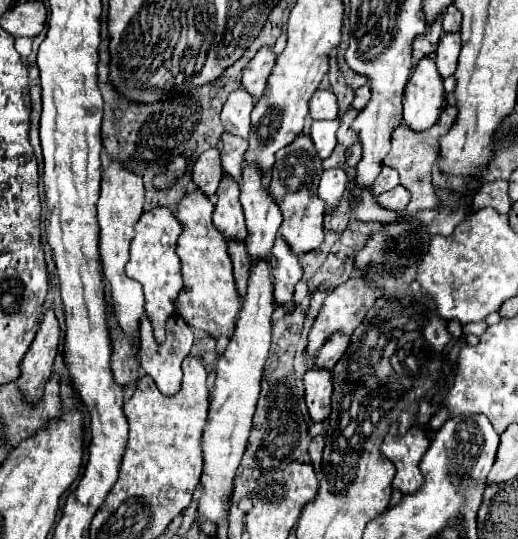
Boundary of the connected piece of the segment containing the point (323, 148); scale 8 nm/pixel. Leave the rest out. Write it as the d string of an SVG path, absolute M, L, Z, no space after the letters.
M315 120L311 124L309 138L313 140L319 158L327 158L333 152L337 144L337 138L335 138L337 128L339 128L339 120Z

